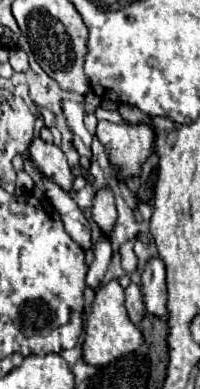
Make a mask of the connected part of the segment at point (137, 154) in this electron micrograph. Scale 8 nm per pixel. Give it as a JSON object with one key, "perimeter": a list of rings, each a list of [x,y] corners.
{"perimeter":[[[99,122],[97,138],[107,148],[109,160],[115,166],[117,178],[137,176],[141,172],[141,164],[147,160],[149,150],[153,146],[155,134],[149,126],[129,126],[129,124],[111,124]]]}

